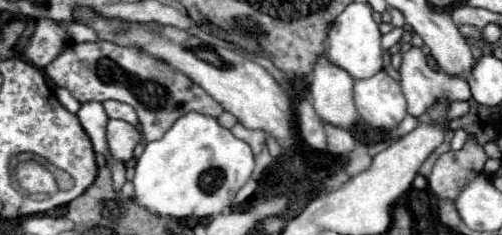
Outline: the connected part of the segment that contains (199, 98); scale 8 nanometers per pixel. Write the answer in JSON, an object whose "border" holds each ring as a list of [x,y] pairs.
{"border":[[[86,42],[86,44],[70,44],[66,46],[66,50],[44,68],[44,72],[56,82],[56,86],[66,88],[72,92],[72,96],[78,102],[104,102],[104,100],[118,100],[118,102],[126,102],[130,104],[136,112],[138,112],[138,120],[142,124],[142,136],[146,142],[150,140],[158,140],[164,136],[164,132],[184,114],[196,110],[200,114],[208,114],[208,116],[220,116],[222,108],[220,104],[216,104],[216,100],[212,100],[212,96],[208,96],[198,84],[194,84],[190,78],[186,78],[182,72],[176,72],[174,68],[170,68],[168,64],[148,56],[142,50],[136,48],[122,48],[116,46],[112,42]]]}

